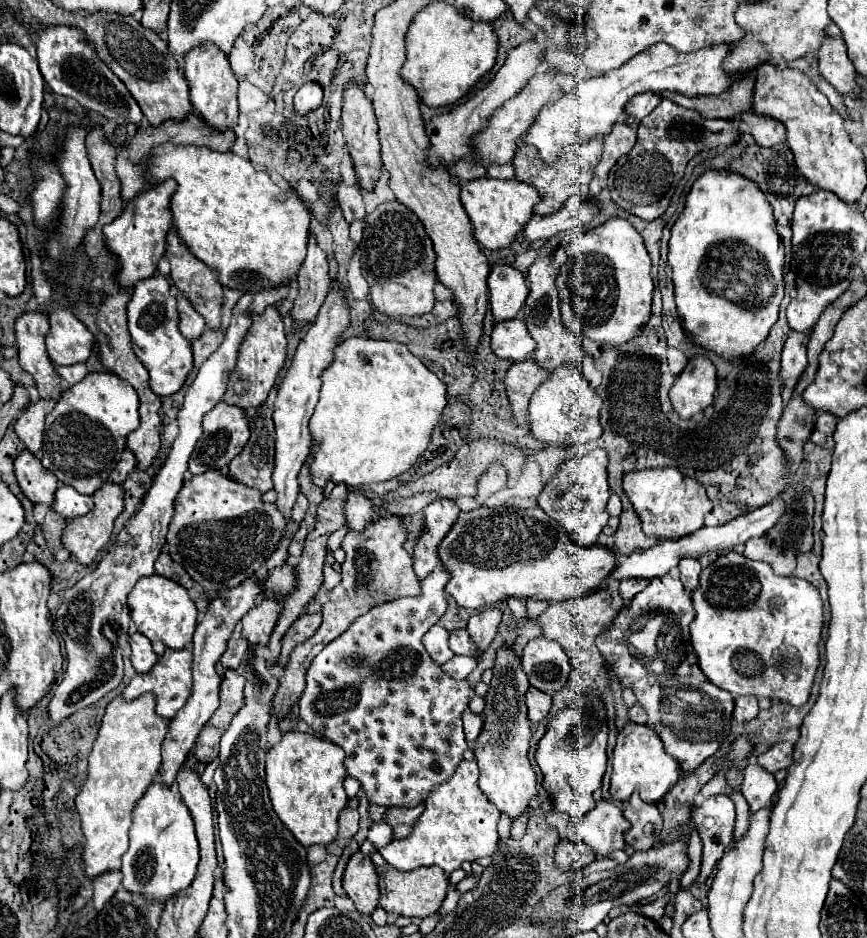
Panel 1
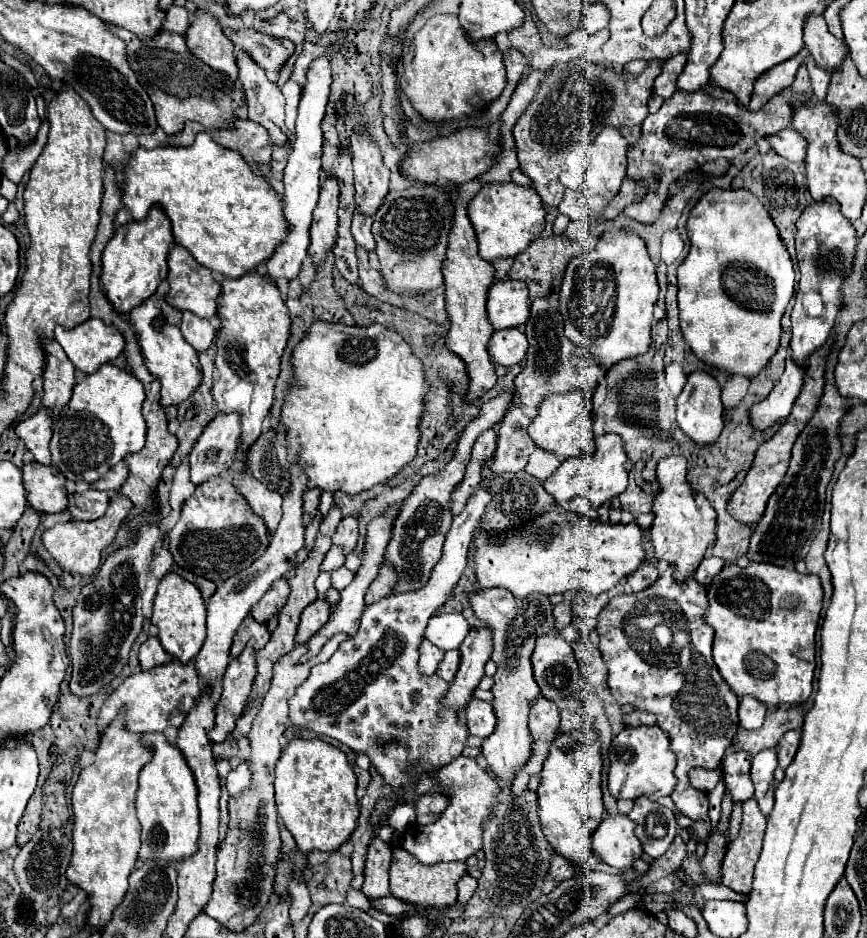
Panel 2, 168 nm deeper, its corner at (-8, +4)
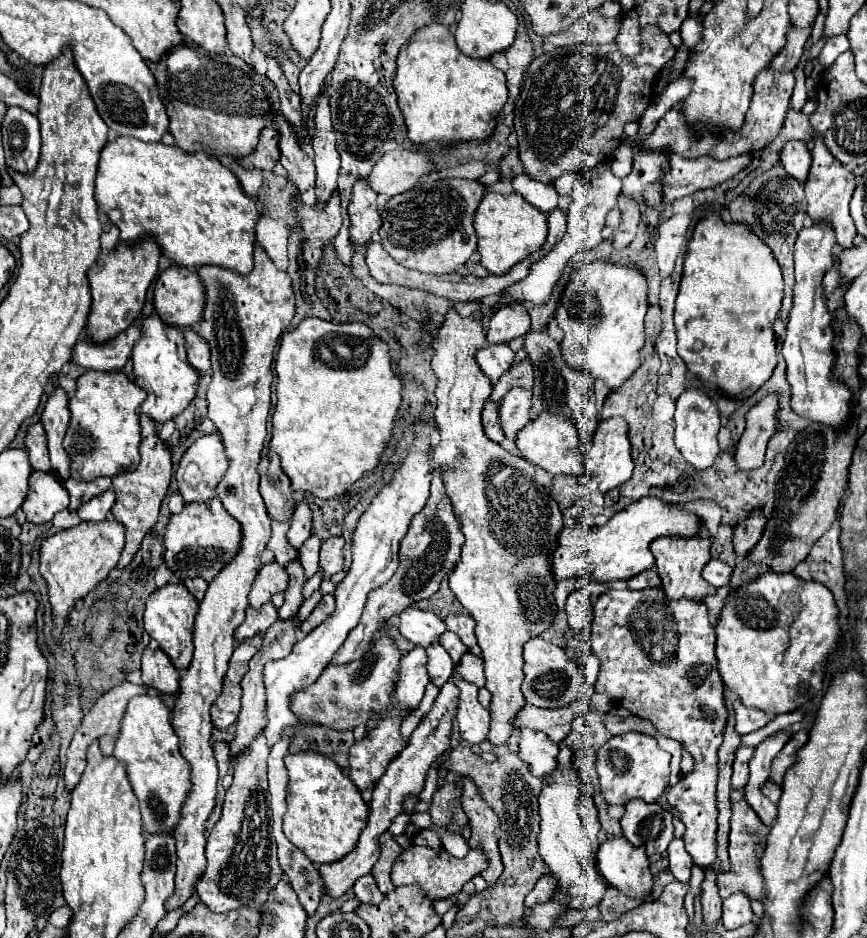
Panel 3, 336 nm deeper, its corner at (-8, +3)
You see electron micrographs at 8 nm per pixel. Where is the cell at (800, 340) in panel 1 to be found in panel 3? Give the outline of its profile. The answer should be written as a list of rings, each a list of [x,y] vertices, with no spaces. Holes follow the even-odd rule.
[[[770,393],[746,413],[746,431],[736,447],[736,463],[740,469],[756,469],[764,463],[768,439],[776,433],[780,395]]]

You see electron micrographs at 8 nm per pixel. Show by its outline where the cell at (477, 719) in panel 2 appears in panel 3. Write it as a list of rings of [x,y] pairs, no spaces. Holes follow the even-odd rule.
[[[458,677],[458,689],[460,703],[456,721],[460,727],[460,735],[468,743],[482,743],[490,731],[490,711],[480,705],[476,685],[470,685]]]

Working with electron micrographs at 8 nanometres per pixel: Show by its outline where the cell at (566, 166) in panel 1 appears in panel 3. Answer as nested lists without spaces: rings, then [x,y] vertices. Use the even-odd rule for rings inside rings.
[[[658,25],[642,29],[642,43],[646,49],[638,57],[622,57],[614,43],[584,43],[550,49],[530,63],[514,107],[520,161],[530,179],[554,185],[564,173],[579,173],[584,165],[594,167],[610,159],[616,149],[612,141],[624,141],[624,125],[648,109],[656,77],[676,55],[676,47]]]

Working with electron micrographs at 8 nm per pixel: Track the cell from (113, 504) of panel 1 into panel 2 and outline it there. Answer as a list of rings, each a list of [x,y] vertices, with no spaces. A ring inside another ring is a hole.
[[[118,494],[110,502],[110,506],[108,506],[108,510],[106,510],[106,514],[102,518],[98,518],[94,522],[76,522],[76,520],[70,520],[66,524],[56,524],[54,528],[50,528],[50,530],[46,530],[42,534],[42,544],[44,544],[44,548],[50,552],[50,556],[58,562],[58,566],[64,572],[68,572],[72,576],[76,576],[76,574],[78,576],[92,576],[98,570],[98,566],[100,566],[104,548],[114,542],[116,532],[118,532],[122,520],[126,518],[126,514],[130,510],[132,510],[130,500],[124,498],[122,494]]]

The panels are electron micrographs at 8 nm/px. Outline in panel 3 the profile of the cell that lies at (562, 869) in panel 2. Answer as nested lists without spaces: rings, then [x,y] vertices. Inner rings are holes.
[[[542,875],[540,877],[540,881],[536,883],[536,887],[532,889],[532,893],[530,895],[526,895],[526,907],[530,909],[532,905],[536,905],[536,903],[544,903],[544,901],[548,901],[548,899],[552,899],[554,895],[558,893],[558,881],[556,881],[556,877],[554,875]]]

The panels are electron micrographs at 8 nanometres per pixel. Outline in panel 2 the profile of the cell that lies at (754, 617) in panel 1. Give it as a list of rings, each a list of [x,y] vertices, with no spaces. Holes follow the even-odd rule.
[[[726,564],[726,568],[714,576],[708,586],[710,608],[706,612],[706,622],[714,628],[714,662],[736,696],[748,694],[768,706],[796,706],[808,700],[816,668],[814,636],[822,612],[822,598],[824,592],[818,576],[800,574],[774,564]]]

